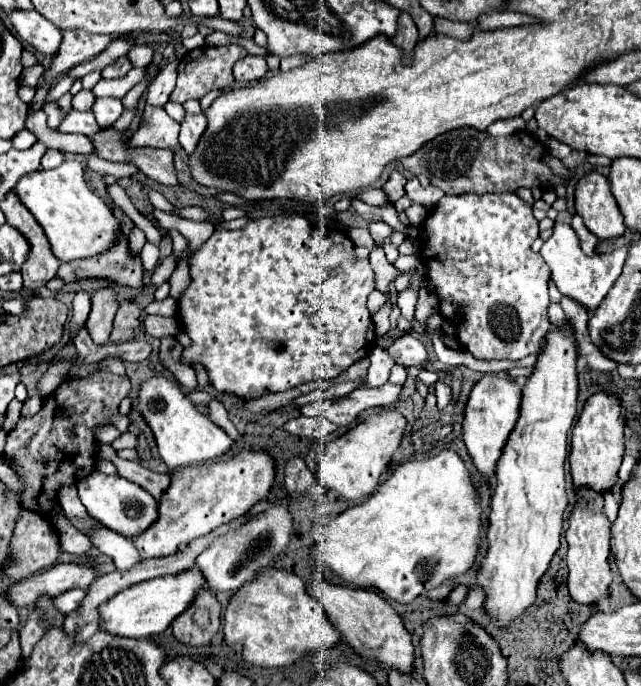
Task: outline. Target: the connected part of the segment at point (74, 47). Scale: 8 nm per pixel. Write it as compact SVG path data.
M82 29L64 31L64 41L62 41L60 53L54 57L50 71L44 73L44 83L42 83L42 87L36 89L36 95L34 95L34 101L30 103L30 109L40 111L54 81L60 75L64 75L68 69L80 65L82 61L90 61L92 57L102 53L110 45L110 41L112 41L110 35L92 35L88 31L82 31Z

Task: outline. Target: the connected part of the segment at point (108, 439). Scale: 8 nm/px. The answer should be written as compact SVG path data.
M108 425L108 427L98 427L96 429L96 439L100 441L100 443L112 443L116 437L120 437L122 435L122 431L118 431L116 427L112 427L112 425Z

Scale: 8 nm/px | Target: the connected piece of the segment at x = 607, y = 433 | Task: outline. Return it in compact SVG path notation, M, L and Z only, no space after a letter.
M608 393L592 395L584 411L572 429L572 443L570 443L570 467L574 489L590 489L596 493L610 491L618 481L618 469L624 455L624 409L620 401Z

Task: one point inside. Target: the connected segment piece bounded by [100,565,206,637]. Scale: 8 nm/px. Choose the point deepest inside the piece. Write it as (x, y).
(143, 610)

